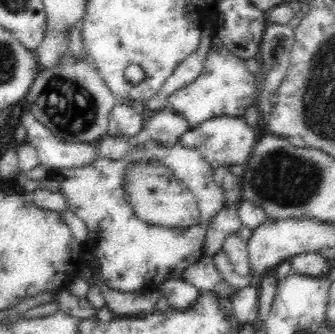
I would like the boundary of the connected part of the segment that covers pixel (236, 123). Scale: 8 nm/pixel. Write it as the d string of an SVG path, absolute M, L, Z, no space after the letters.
M220 116L190 127L179 137L179 142L190 149L198 150L214 169L223 165L246 165L258 137L259 128L250 127L242 116Z

